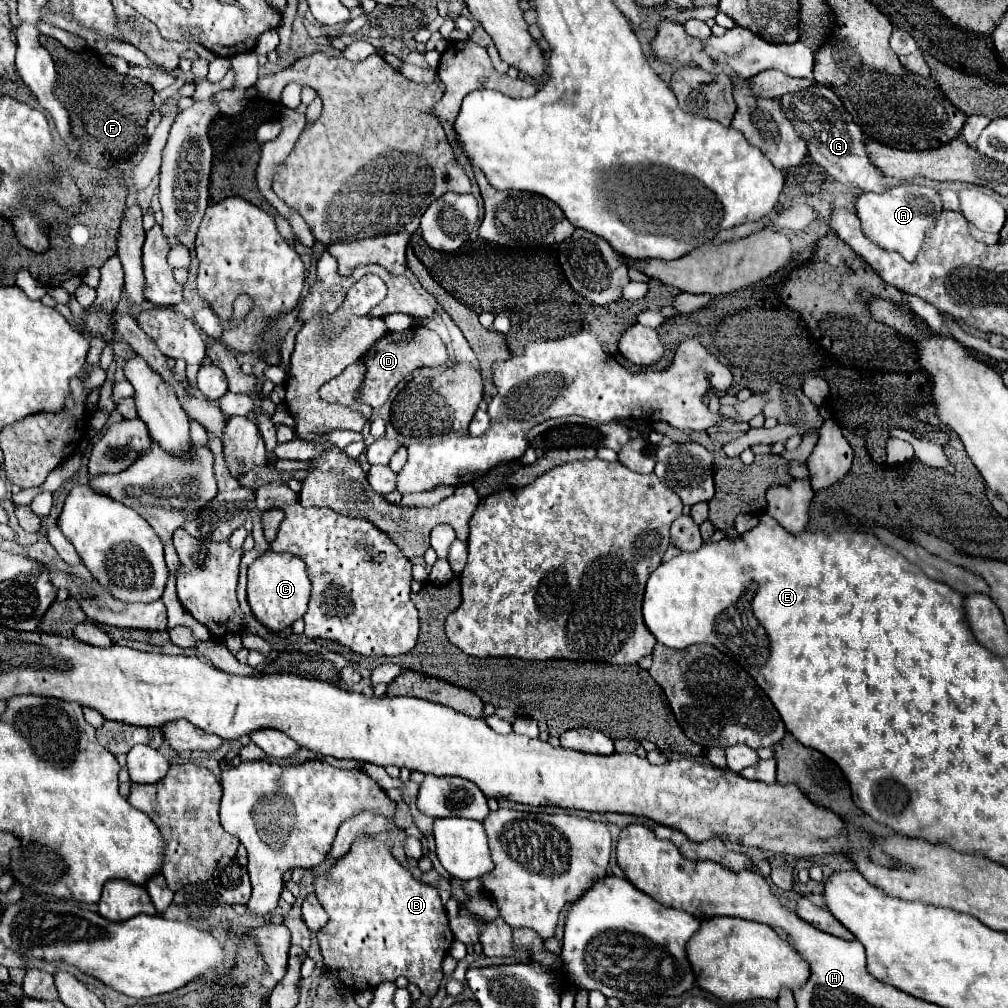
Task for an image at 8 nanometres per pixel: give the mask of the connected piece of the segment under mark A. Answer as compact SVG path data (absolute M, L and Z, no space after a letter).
M904 182L900 186L890 188L884 194L862 192L854 200L854 210L860 218L862 232L868 240L876 242L882 248L896 250L904 260L912 262L924 244L926 230L932 226L932 220L942 212L940 196L936 190L912 182Z

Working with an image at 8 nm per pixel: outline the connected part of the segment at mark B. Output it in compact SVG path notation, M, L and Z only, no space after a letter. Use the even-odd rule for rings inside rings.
M360 838L360 840L356 840L354 844L352 844L352 848L350 848L350 852L346 854L346 856L342 856L340 860L336 860L336 864L328 870L328 874L322 874L322 876L316 876L316 882L314 882L314 886L316 886L316 896L318 896L318 902L324 906L324 910L328 912L328 916L330 916L330 920L328 920L328 924L318 932L318 944L320 944L320 952L322 952L322 956L324 956L324 966L322 966L322 978L320 978L320 984L318 984L318 998L334 998L334 996L342 996L344 992L348 992L348 994L356 994L356 992L362 992L362 990L374 990L378 984L382 984L382 982L386 982L386 980L396 980L398 976L406 976L408 978L408 982L412 982L412 984L416 984L420 990L422 990L422 994L426 994L428 998L432 998L434 994L436 994L436 990L438 990L438 986L440 986L440 982L442 982L442 960L444 960L444 956L448 954L448 950L450 950L450 946L452 946L452 942L454 942L454 934L452 934L452 930L450 930L450 926L448 926L448 916L446 916L446 910L444 910L444 904L442 904L442 900L440 900L440 894L438 894L438 890L434 888L434 886L430 886L430 884L420 884L406 868L402 868L396 860L394 860L394 856L390 854L390 848L386 846L386 844L382 844L380 840L374 840L374 838ZM332 978L336 978L336 980L340 980L342 982L342 986L336 986L334 982L332 982Z

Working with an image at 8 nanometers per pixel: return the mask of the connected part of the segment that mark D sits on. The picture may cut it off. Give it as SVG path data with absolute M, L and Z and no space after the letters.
M412 326L406 332L388 332L384 334L374 346L368 348L368 352L362 356L362 362L366 366L364 384L360 386L358 400L364 404L370 404L374 410L378 410L394 390L394 386L408 374L412 374L416 368L438 368L450 360L444 342L436 332L432 332L428 326Z

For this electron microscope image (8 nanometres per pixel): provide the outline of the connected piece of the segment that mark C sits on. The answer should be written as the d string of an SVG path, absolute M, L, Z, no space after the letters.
M266 552L264 556L256 558L248 568L248 604L256 620L272 632L292 626L292 622L306 614L310 590L312 586L306 564L298 556Z

